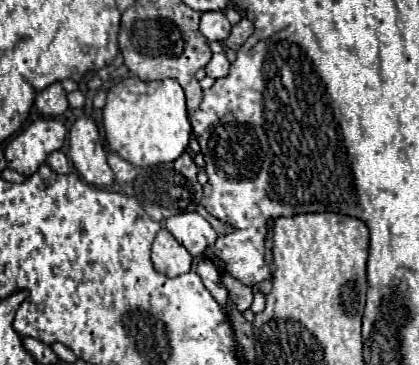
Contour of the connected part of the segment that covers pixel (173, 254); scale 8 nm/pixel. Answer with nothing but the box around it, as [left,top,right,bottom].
[152,228,192,278]

